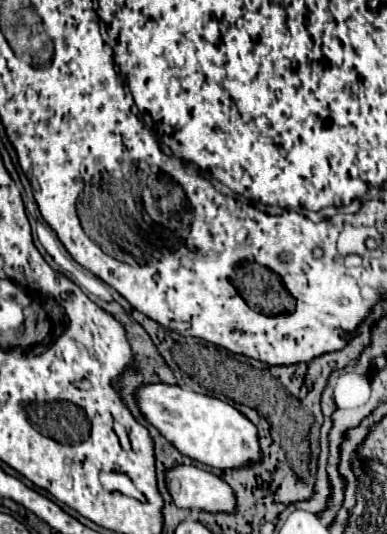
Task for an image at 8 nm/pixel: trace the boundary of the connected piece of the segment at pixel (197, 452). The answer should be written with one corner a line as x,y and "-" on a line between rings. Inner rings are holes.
168,383
140,385
134,395
146,421
154,425
182,455
216,469
236,469
258,459
260,447
256,427
232,405
210,395
188,391
182,385

